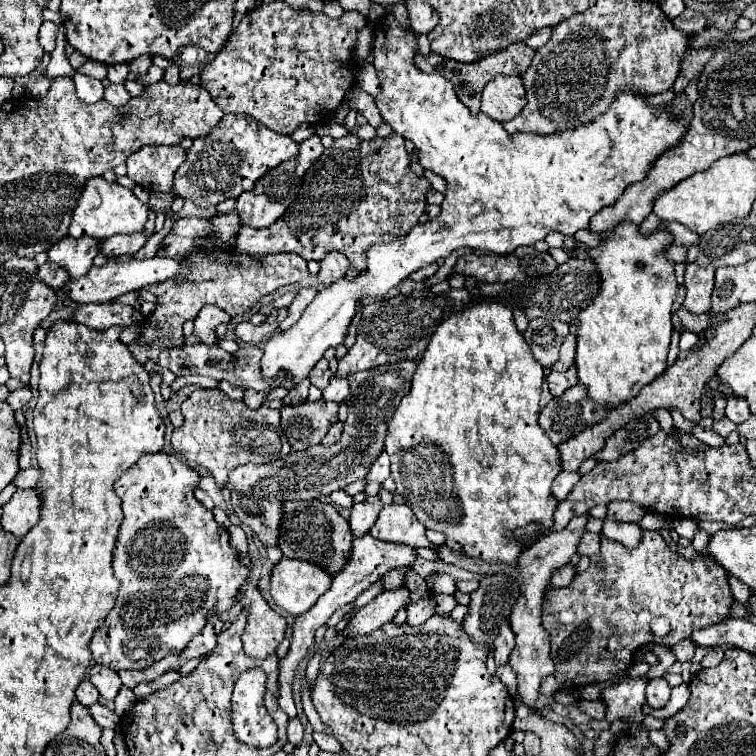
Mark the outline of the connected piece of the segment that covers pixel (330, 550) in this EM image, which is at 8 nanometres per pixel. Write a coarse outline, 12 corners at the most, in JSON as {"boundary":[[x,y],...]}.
{"boundary":[[286,501],[284,557],[330,575],[352,551],[348,521],[328,503]]}

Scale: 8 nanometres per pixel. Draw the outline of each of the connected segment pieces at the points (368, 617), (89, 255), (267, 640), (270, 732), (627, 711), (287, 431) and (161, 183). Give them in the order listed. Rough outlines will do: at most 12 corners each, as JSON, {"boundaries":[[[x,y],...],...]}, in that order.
{"boundaries":[[[408,589],[384,591],[362,607],[342,631],[368,635],[390,623]],[[66,235],[48,251],[48,261],[70,279],[90,271],[98,239]],[[256,585],[242,587],[248,625],[244,651],[252,659],[276,655],[286,619],[270,609]],[[262,669],[240,675],[232,731],[248,747],[270,747],[278,728],[262,697]],[[628,677],[602,693],[608,723],[644,719],[648,677]],[[338,403],[282,405],[292,451],[318,445],[338,421]],[[146,145],[128,177],[146,191],[172,191],[180,145]]]}

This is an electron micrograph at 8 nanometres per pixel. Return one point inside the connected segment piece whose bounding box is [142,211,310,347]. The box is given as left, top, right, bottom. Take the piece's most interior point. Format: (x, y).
(211, 280)

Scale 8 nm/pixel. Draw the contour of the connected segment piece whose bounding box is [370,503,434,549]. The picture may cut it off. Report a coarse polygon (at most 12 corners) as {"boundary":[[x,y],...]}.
{"boundary":[[384,505],[370,533],[380,541],[434,545],[408,505]]}

